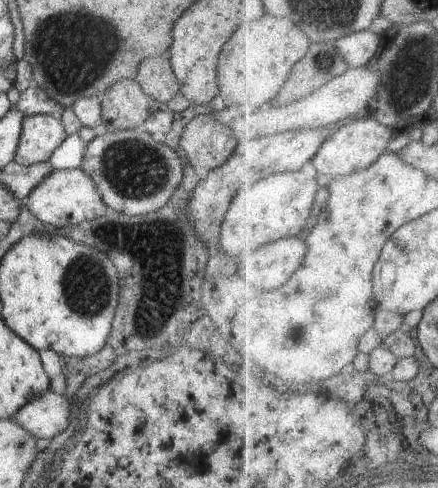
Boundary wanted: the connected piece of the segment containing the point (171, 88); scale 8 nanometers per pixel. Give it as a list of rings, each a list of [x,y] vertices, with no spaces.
[[[167,56],[142,61],[134,79],[150,98],[165,105],[180,88]]]

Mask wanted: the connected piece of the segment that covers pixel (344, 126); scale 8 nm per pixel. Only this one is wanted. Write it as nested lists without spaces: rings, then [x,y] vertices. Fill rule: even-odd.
[[[378,117],[364,120],[350,120],[342,123],[334,134],[324,141],[320,152],[314,158],[315,165],[329,178],[354,174],[370,168],[384,153],[388,152],[396,138],[396,128],[383,123]]]

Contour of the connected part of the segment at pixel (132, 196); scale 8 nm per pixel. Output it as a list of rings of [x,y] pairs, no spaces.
[[[140,128],[106,131],[104,135],[94,137],[87,142],[81,167],[95,182],[102,200],[110,210],[126,212],[128,216],[148,214],[166,206],[166,202],[170,200],[170,196],[174,194],[174,190],[180,186],[183,179],[182,160],[178,153],[165,142],[154,141],[149,132],[144,132]]]

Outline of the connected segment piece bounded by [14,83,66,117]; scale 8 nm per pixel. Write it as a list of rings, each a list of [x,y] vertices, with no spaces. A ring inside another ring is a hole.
[[[33,83],[21,93],[14,107],[22,111],[25,116],[47,114],[60,117],[60,114],[66,110],[63,104],[50,98],[50,95],[46,94],[42,87]]]

